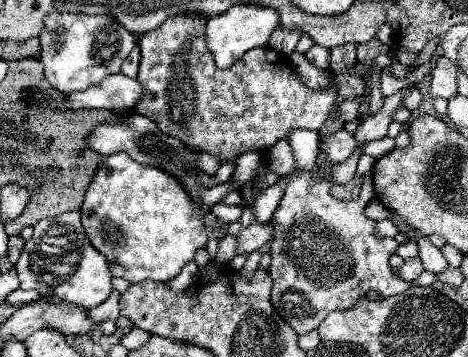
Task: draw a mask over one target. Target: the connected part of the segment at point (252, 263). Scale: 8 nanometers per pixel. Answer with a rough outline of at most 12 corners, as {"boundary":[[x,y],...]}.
{"boundary":[[255,250],[248,256],[240,272],[247,278],[259,266],[262,254]]}

